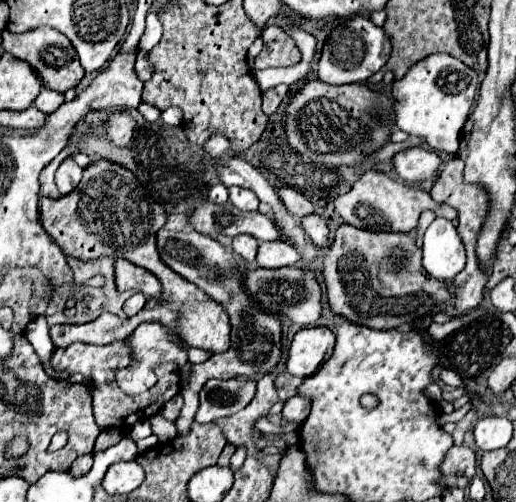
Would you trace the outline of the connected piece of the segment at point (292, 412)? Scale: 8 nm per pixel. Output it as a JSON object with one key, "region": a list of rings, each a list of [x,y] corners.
{"region":[[[291,397],[285,401],[285,407],[281,411],[281,417],[287,421],[287,423],[301,423],[307,419],[309,415],[309,407],[311,407],[311,401],[305,399],[305,397]]]}

